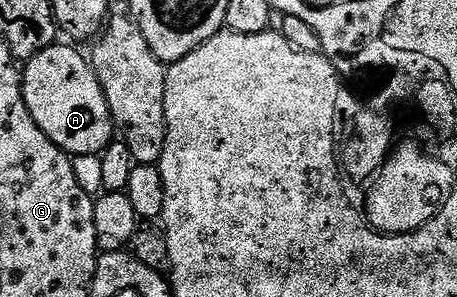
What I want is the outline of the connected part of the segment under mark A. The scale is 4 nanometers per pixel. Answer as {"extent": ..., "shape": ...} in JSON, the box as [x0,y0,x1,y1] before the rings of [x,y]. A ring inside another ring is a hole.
{"extent":[22,46,114,157],"shape":[[[50,46],[23,64],[22,102],[54,145],[73,157],[99,156],[114,142],[114,124],[106,93],[92,72],[91,62],[74,48],[60,46]]]}

